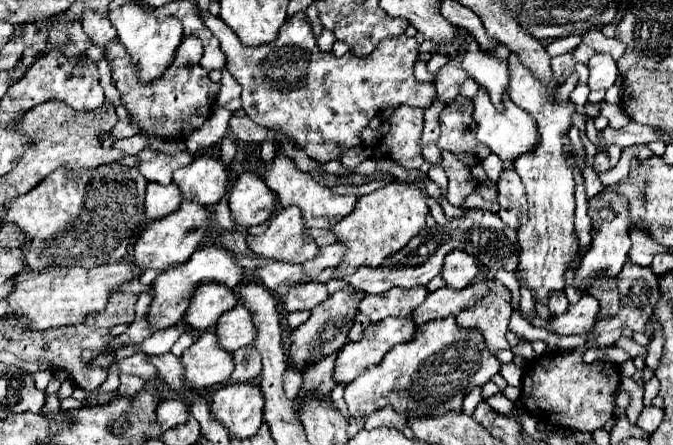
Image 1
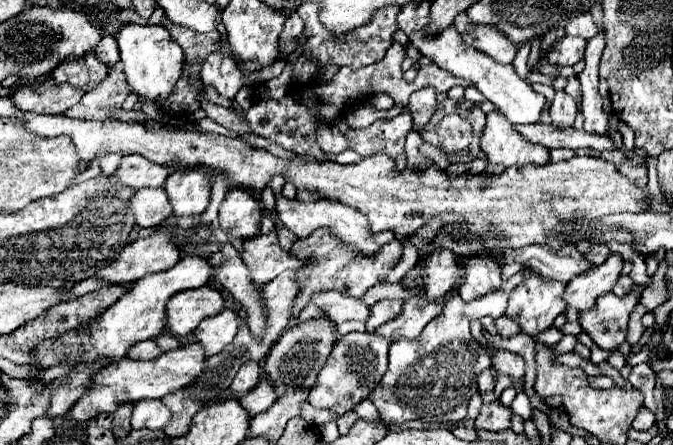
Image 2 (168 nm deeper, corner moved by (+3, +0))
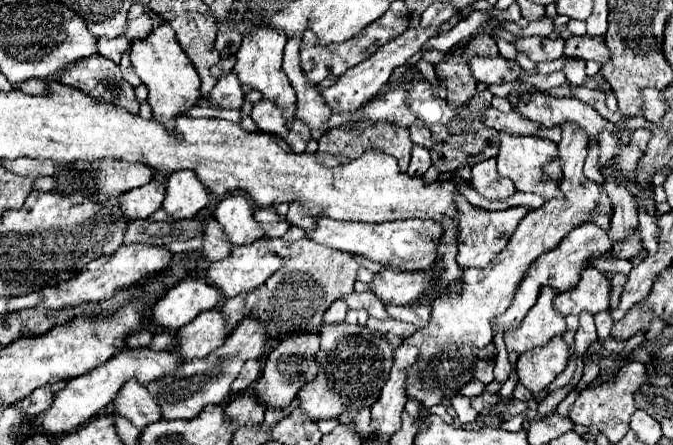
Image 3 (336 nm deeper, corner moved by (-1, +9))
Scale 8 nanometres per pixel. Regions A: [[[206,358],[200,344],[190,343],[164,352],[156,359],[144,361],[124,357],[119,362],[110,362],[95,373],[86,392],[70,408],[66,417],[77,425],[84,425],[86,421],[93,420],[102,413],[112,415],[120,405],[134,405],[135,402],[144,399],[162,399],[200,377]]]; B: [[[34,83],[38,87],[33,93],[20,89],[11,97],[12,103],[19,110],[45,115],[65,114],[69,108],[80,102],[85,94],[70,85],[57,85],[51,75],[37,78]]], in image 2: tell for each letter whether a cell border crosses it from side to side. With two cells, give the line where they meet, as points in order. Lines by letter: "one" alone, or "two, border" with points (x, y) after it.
A: one
B: one

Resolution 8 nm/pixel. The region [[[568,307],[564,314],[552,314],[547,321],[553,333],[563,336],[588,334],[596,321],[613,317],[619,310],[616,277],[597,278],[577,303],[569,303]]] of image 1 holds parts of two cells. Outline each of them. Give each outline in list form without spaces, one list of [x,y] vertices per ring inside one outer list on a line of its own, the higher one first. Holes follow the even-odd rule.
[[[616,277],[597,278],[592,286],[589,286],[586,294],[599,301],[600,310],[596,321],[608,319],[617,314],[620,307],[620,297]]]
[[[583,293],[577,303],[569,303],[568,307],[564,314],[552,314],[547,321],[553,333],[563,336],[586,335],[594,329],[600,310],[599,301]]]

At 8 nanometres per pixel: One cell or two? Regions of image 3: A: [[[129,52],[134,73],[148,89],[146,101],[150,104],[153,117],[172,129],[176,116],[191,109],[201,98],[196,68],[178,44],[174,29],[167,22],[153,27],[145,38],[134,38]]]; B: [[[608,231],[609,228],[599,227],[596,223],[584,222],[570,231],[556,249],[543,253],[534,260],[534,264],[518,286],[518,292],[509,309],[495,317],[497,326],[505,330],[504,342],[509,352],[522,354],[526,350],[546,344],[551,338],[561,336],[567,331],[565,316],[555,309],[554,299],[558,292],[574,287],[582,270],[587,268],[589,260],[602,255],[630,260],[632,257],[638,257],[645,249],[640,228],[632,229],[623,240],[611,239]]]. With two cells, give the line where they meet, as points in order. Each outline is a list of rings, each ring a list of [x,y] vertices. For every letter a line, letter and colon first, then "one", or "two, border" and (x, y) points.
A: one
B: two, border (559, 291), (544, 284), (522, 320), (513, 328), (505, 330)

